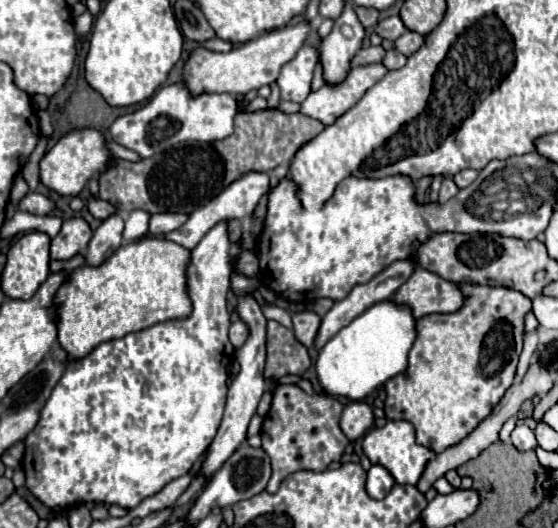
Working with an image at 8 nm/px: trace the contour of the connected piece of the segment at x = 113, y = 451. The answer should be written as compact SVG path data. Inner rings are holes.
M226 219L216 223L202 237L202 241L196 245L196 249L192 249L192 261L190 261L190 267L188 267L188 293L190 293L190 299L194 303L194 311L192 311L190 317L158 323L158 325L146 327L142 331L128 333L120 339L100 343L86 357L72 359L68 363L68 369L64 371L64 377L60 377L60 385L56 385L56 389L52 391L52 397L48 399L48 405L44 405L44 409L40 413L40 421L38 421L36 429L24 439L26 451L24 451L22 467L26 471L26 487L44 505L52 507L54 511L60 511L64 507L80 505L84 501L90 501L90 503L92 501L102 501L102 503L108 503L108 505L120 505L120 507L134 509L142 499L156 495L172 479L178 479L178 477L186 475L192 469L192 465L198 461L198 457L208 449L208 445L212 443L212 439L218 431L218 425L222 421L222 413L224 413L224 405L226 405L226 381L228 381L226 367L234 359L234 347L228 341L230 313L228 313L228 307L226 307L226 295L228 295L230 273L232 273L232 253L230 253L230 249L232 249L232 245L230 245L230 239L228 239L228 221Z

